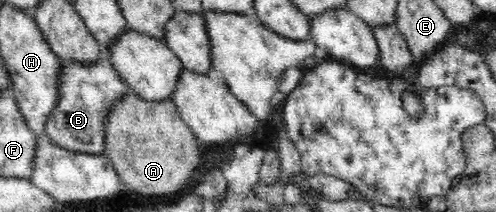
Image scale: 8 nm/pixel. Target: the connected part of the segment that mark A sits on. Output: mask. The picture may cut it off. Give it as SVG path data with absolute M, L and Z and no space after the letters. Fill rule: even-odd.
M135 93L121 97L119 103L109 107L107 123L105 123L105 145L103 155L113 163L114 169L127 189L141 195L161 196L177 193L193 179L195 169L201 163L201 143L189 129L187 122L181 118L173 100L150 102Z

